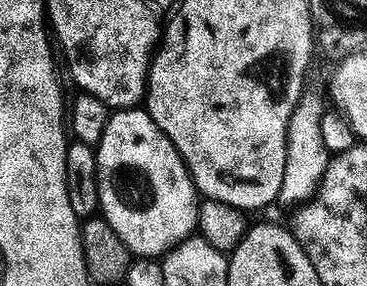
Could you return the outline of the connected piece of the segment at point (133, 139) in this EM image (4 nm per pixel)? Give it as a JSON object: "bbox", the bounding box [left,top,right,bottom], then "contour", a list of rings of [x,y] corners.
{"bbox":[97,106,199,257],"contour":[[[140,106],[117,109],[110,114],[107,129],[97,142],[97,184],[99,185],[99,211],[119,233],[119,241],[137,257],[161,257],[176,243],[183,242],[197,231],[197,205],[199,192],[185,168],[180,153],[171,145],[167,133],[151,121],[149,112]]]}

